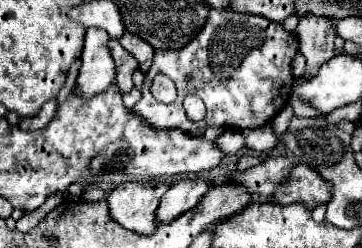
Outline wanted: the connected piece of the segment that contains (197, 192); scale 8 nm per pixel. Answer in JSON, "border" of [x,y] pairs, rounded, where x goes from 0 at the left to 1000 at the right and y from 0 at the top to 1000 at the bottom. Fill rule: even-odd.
{"border":[[[536,722],[536,730],[486,730],[442,810],[442,899],[464,899],[503,867],[508,851],[541,835],[541,819],[586,762],[580,730]]]}

